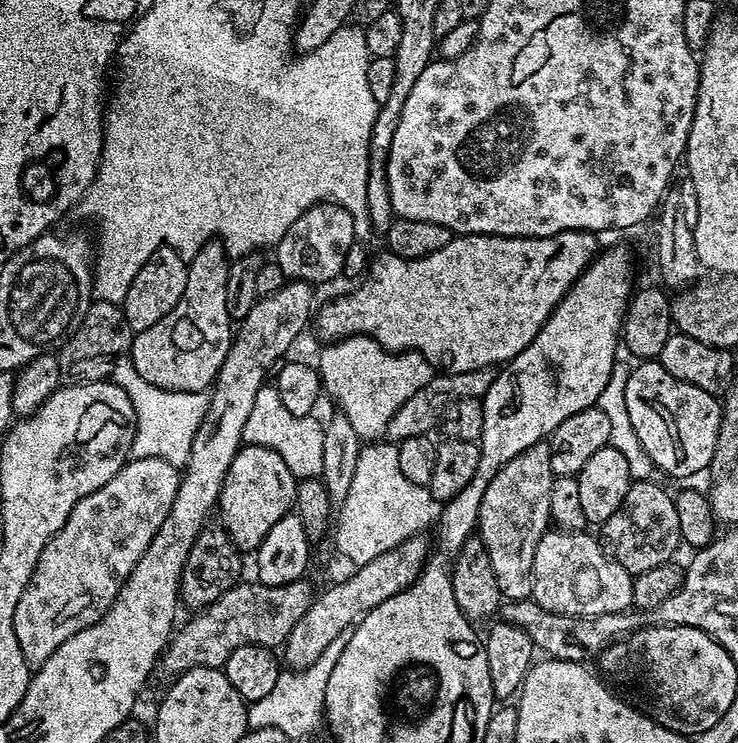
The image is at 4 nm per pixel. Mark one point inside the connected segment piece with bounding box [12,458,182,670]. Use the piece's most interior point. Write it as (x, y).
(81, 570)

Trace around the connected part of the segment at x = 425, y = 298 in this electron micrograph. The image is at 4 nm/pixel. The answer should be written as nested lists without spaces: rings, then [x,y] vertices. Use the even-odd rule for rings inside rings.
[[[572,228],[569,232],[559,232],[553,236],[462,236],[456,234],[453,235],[450,242],[446,242],[446,246],[442,246],[442,250],[434,250],[434,254],[417,260],[404,260],[401,256],[384,250],[381,251],[381,256],[373,255],[371,257],[370,263],[367,265],[366,275],[359,281],[361,284],[353,292],[348,292],[345,296],[340,296],[337,300],[322,305],[321,308],[319,305],[314,316],[314,328],[316,324],[316,332],[324,342],[340,341],[348,336],[370,336],[387,352],[417,352],[422,354],[422,358],[426,358],[426,362],[432,364],[433,369],[444,374],[503,366],[509,360],[513,360],[519,352],[526,350],[526,346],[530,346],[530,342],[538,334],[538,330],[542,330],[546,318],[550,318],[550,314],[555,310],[556,303],[568,293],[573,282],[596,259],[598,255],[596,240],[598,240],[597,233],[579,232]]]

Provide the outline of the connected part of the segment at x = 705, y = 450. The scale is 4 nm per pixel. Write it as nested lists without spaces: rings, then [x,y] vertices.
[[[653,366],[640,380],[629,379],[626,386],[626,410],[634,425],[634,434],[648,457],[661,473],[668,476],[692,476],[709,467],[716,453],[720,433],[722,404],[713,393],[690,382],[674,378],[664,368]]]

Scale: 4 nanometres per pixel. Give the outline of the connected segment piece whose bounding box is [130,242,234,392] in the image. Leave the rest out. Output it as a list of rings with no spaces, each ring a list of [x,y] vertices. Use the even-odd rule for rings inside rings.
[[[219,242],[203,244],[198,250],[198,254],[194,254],[194,258],[187,261],[186,290],[182,290],[182,298],[178,298],[178,306],[174,306],[174,310],[170,310],[170,314],[166,314],[166,318],[162,318],[162,322],[154,322],[154,326],[150,326],[150,330],[142,330],[133,335],[130,355],[134,362],[134,370],[138,370],[138,374],[142,374],[142,378],[146,378],[146,382],[150,382],[167,392],[202,392],[211,389],[212,385],[215,384],[218,370],[222,366],[222,362],[226,362],[226,354],[234,339],[234,321],[226,310],[226,278],[228,277],[229,263],[230,260],[224,251],[223,244]]]

